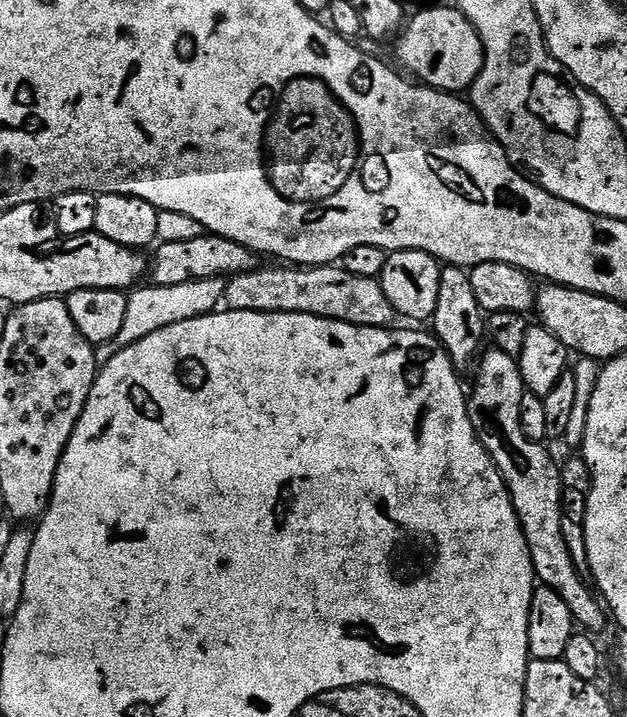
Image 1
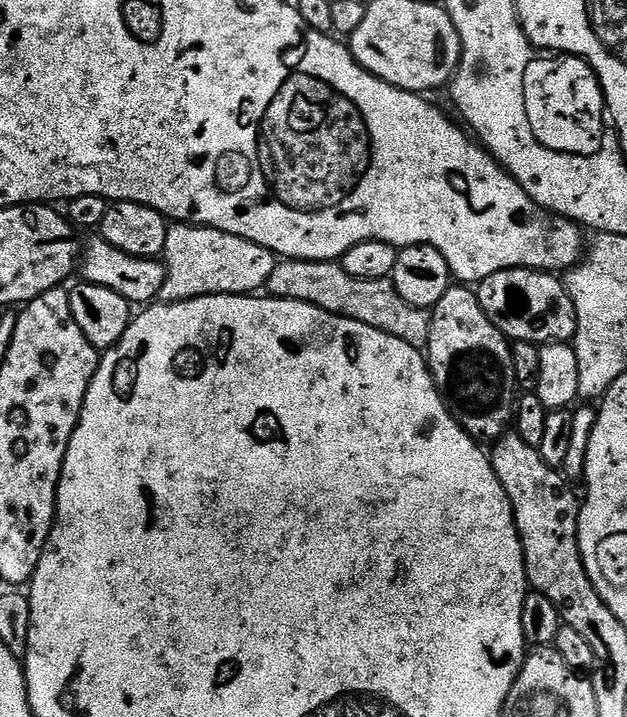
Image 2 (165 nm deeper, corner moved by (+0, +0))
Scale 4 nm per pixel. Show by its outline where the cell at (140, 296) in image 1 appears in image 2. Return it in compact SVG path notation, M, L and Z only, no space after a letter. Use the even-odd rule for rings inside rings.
M176 222L166 234L162 253L166 282L162 282L162 290L158 290L156 300L161 304L173 304L199 296L256 294L267 285L277 262L276 253L266 250L266 246L258 246L258 242L226 234L217 228Z

